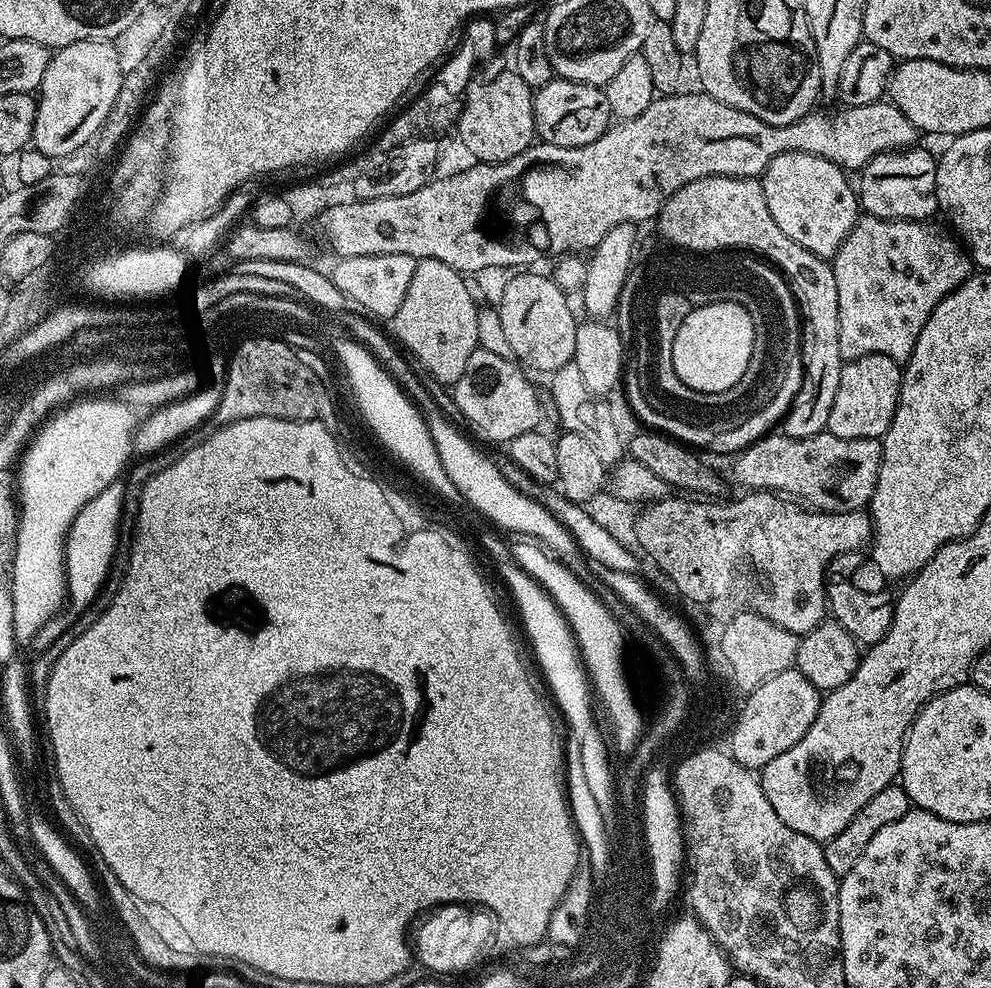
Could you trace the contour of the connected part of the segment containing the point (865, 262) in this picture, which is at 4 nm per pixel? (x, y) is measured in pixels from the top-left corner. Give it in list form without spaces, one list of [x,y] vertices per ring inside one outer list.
[[[865,215],[857,219],[842,246],[831,257],[834,282],[838,285],[838,346],[844,361],[857,360],[872,352],[880,352],[897,362],[908,361],[918,334],[922,334],[933,310],[973,275],[974,265],[961,241],[932,226],[918,220],[883,220]]]

